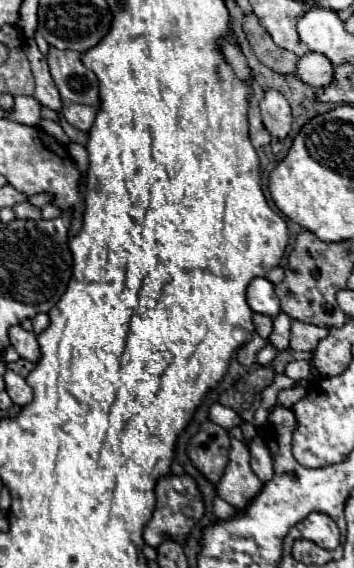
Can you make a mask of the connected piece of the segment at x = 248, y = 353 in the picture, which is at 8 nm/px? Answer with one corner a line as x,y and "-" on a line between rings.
254,334
254,338
252,338
246,346
242,346
242,348
238,350
238,362
240,362
242,366
248,366
248,368
250,368
250,366
256,362
258,350
264,348
264,346
266,346
266,340
262,338
262,342
260,342
260,336

